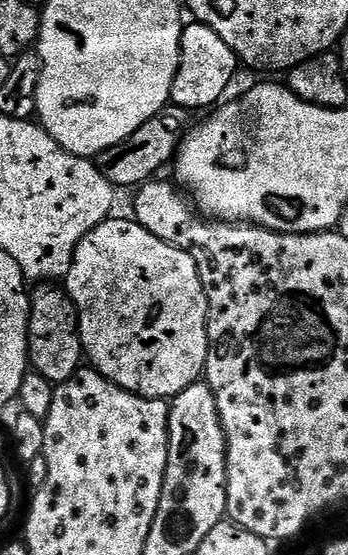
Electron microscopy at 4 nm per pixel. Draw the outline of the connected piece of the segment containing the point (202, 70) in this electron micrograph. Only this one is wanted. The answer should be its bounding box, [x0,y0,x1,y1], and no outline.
[170,23,240,110]

